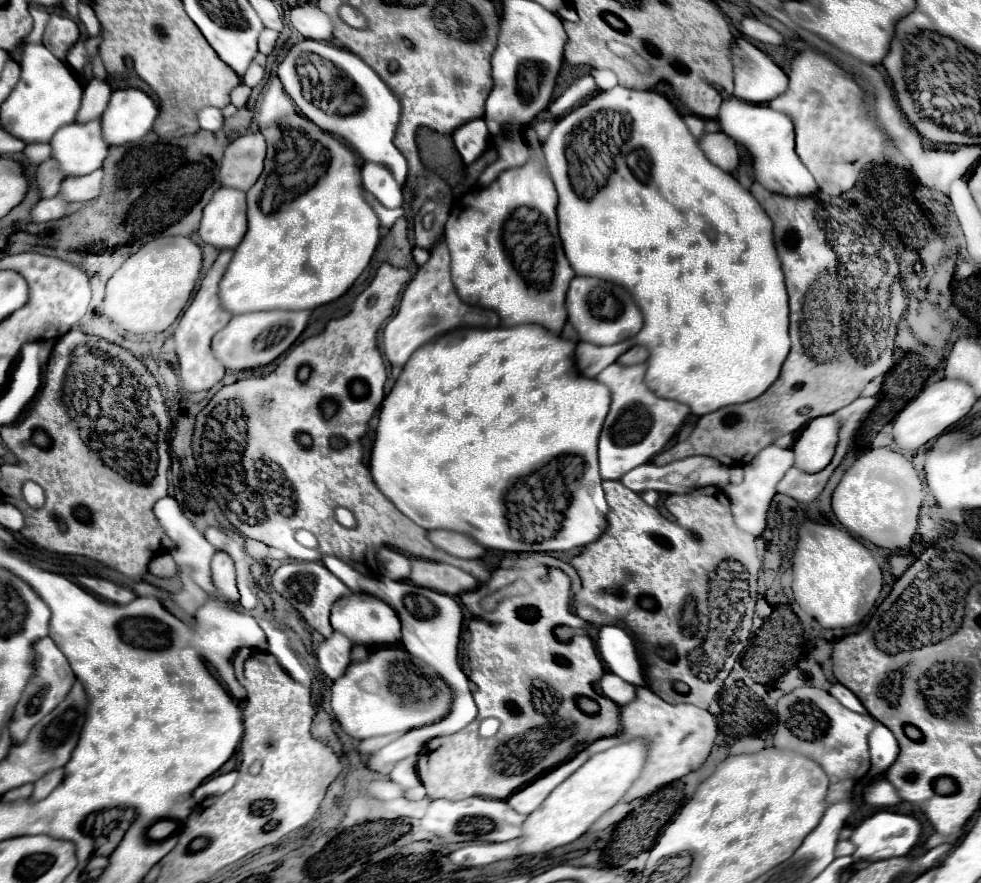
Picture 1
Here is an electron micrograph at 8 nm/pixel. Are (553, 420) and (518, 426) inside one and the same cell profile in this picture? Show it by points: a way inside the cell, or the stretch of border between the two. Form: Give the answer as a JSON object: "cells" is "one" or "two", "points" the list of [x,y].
{"cells":"one","points":[[536,430]]}

